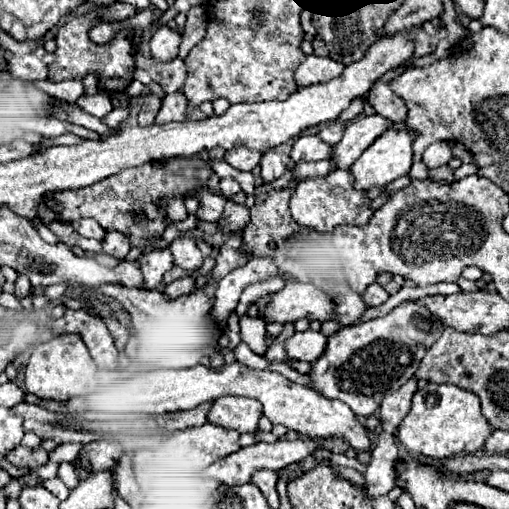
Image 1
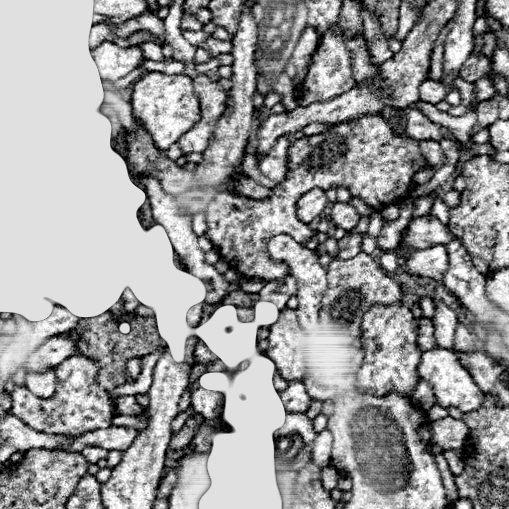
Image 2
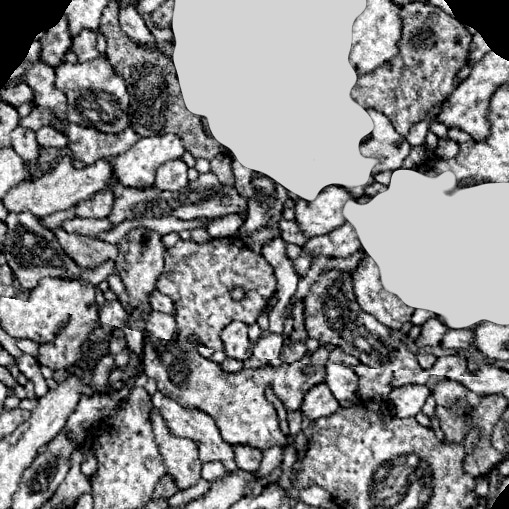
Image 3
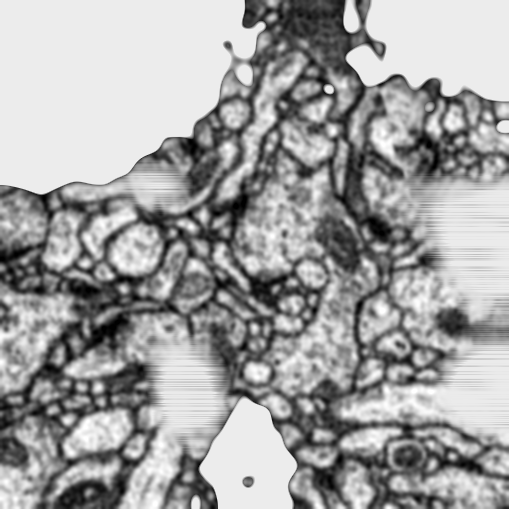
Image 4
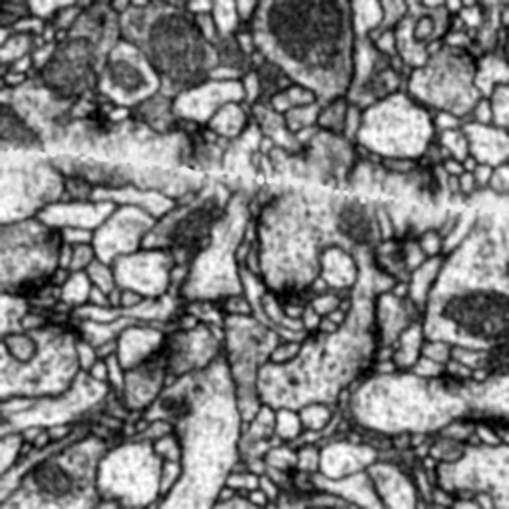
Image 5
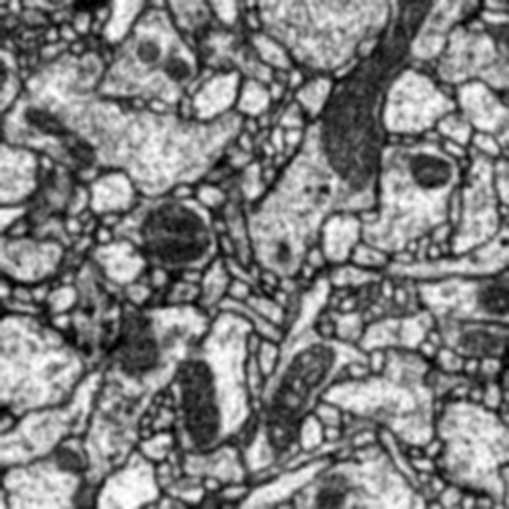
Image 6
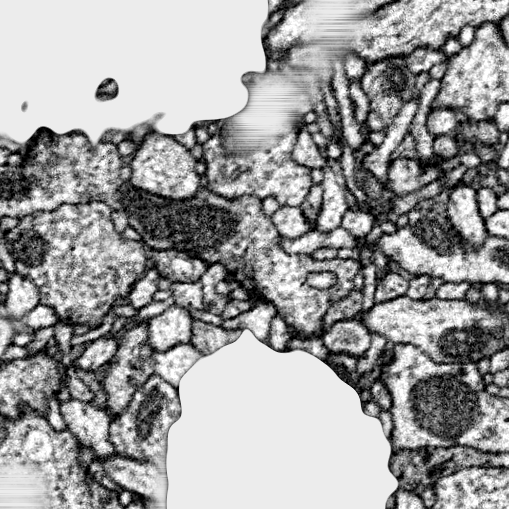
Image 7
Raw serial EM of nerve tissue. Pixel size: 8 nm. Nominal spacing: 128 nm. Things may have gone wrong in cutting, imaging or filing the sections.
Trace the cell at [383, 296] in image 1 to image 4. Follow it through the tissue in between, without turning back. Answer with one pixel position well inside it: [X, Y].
[103, 227]

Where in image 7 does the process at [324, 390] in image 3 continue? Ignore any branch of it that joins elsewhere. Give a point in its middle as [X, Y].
[487, 204]

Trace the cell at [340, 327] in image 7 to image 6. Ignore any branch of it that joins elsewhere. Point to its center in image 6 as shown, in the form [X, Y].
[215, 282]

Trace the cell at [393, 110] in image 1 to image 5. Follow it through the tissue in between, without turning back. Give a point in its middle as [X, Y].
[253, 447]

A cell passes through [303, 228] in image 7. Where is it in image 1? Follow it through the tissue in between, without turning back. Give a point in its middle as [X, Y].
[187, 255]

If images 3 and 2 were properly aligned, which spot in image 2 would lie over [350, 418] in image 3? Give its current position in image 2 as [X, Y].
[472, 237]

